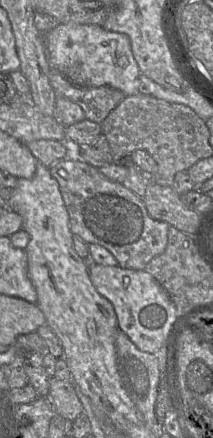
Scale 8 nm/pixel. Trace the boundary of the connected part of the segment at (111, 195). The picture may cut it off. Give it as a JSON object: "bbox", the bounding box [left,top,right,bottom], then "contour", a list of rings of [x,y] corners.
{"bbox":[49,154,170,270],"contour":[[[73,154],[55,163],[49,168],[51,175],[59,184],[66,209],[69,214],[71,232],[88,244],[99,244],[109,250],[122,268],[145,270],[146,265],[156,256],[165,252],[168,243],[170,225],[167,222],[153,219],[143,199],[126,188],[122,183],[114,182],[96,168]]]}

